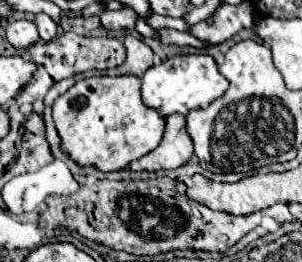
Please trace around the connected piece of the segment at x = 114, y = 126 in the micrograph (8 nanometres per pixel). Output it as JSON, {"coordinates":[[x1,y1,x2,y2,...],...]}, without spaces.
{"coordinates":[[90,76,78,80,54,102,54,122,62,138,62,148,82,166,90,164,104,172,122,170,130,162,150,154,160,142,166,118,150,110,140,98,142,80,124,76]]}

